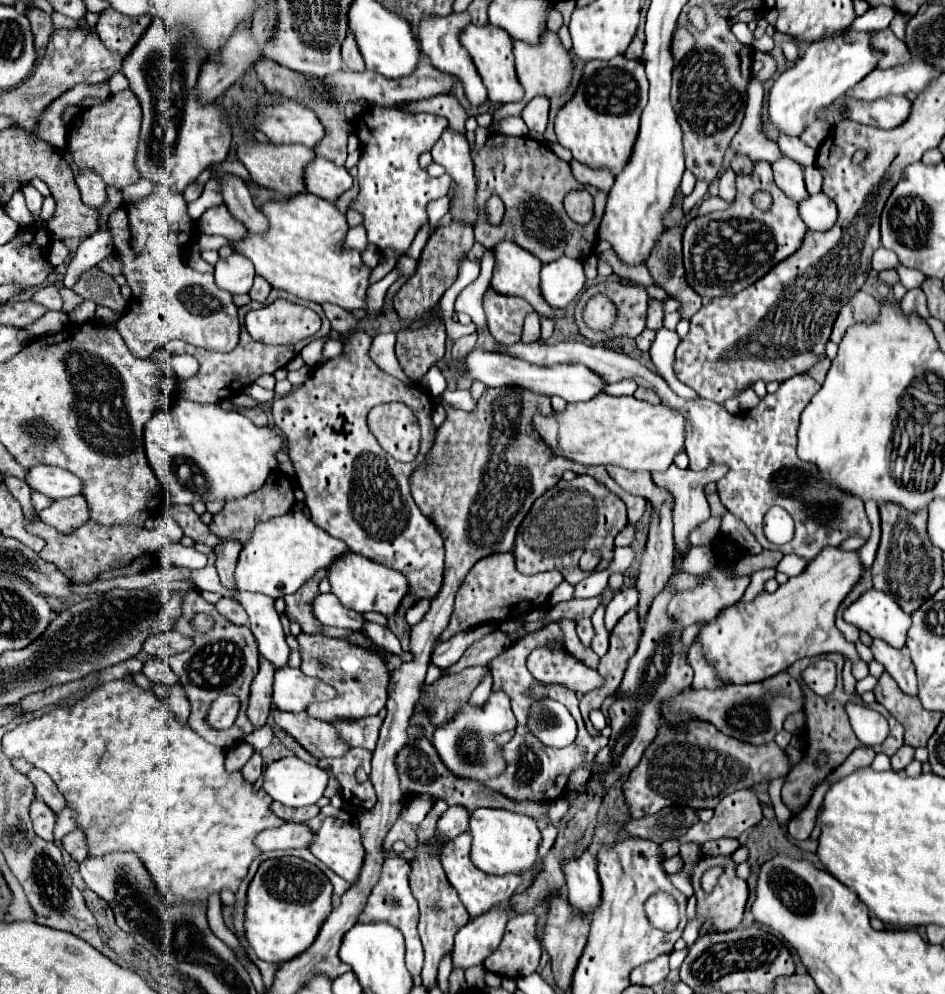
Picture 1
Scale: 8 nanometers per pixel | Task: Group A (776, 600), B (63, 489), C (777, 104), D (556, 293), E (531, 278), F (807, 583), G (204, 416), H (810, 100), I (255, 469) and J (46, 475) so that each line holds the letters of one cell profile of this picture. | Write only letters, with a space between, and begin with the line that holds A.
A F
B J
C H
D
E
G I

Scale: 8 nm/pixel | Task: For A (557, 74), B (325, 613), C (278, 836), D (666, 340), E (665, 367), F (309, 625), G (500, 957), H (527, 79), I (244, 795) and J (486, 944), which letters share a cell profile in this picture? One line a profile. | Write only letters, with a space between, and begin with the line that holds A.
A H
B
C
D E
F
G
I
J

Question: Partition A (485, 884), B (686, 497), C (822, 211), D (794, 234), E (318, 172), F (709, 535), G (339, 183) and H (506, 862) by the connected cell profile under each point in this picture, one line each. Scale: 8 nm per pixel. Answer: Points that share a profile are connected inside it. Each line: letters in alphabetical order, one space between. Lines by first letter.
A
B
C
D
E G
F
H

